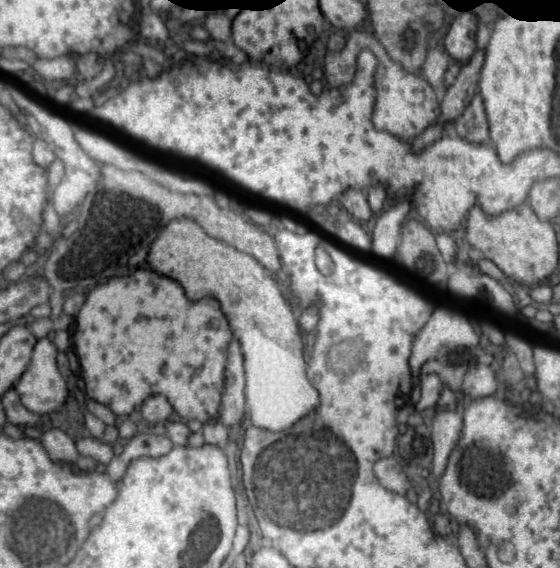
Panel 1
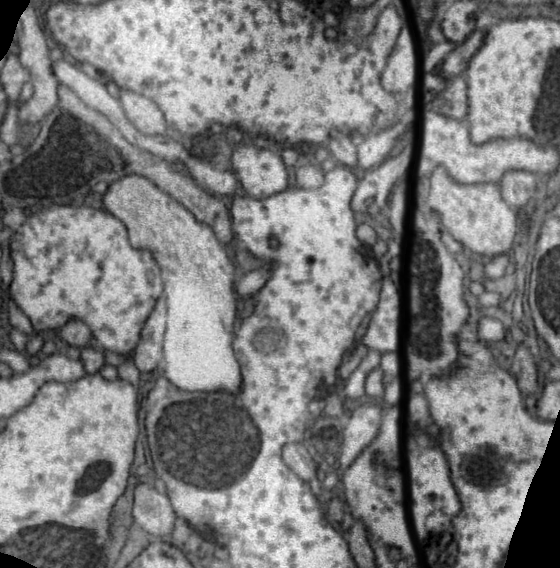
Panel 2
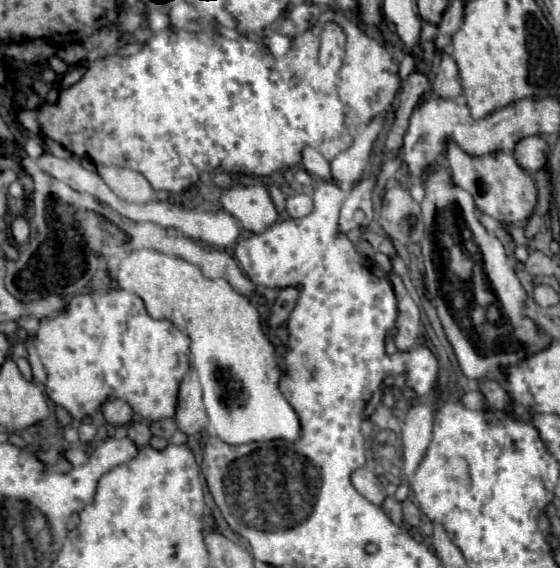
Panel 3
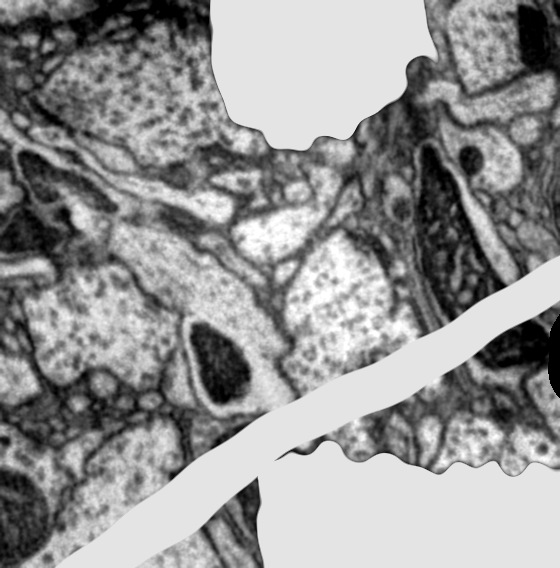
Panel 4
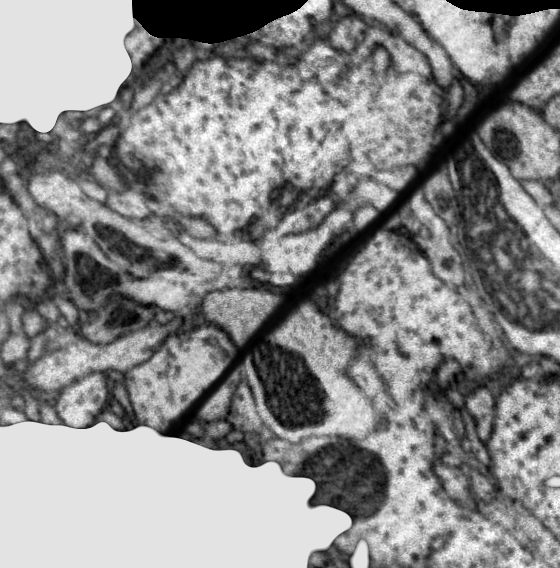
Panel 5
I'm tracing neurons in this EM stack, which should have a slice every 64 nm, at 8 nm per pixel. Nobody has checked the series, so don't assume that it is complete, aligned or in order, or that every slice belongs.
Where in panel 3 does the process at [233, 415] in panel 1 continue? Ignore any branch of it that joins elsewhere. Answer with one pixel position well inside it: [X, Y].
[190, 415]

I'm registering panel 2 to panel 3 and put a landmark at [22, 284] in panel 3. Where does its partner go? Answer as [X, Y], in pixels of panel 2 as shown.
[14, 183]

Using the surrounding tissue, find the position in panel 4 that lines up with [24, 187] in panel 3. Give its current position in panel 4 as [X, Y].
[5, 153]

